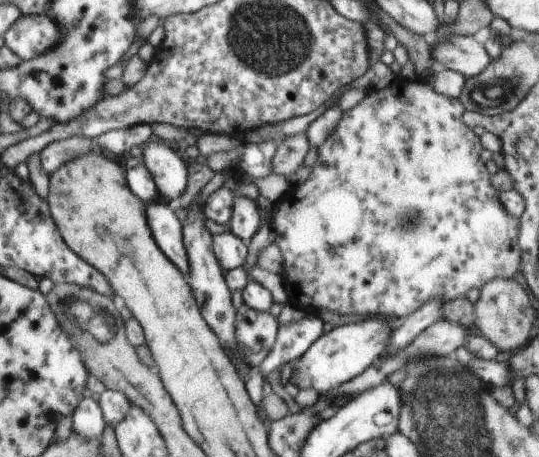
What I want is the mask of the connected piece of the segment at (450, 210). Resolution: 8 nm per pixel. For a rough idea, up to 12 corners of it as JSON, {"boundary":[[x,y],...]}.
{"boundary":[[458,98],[342,111],[270,227],[305,312],[520,270]]}

